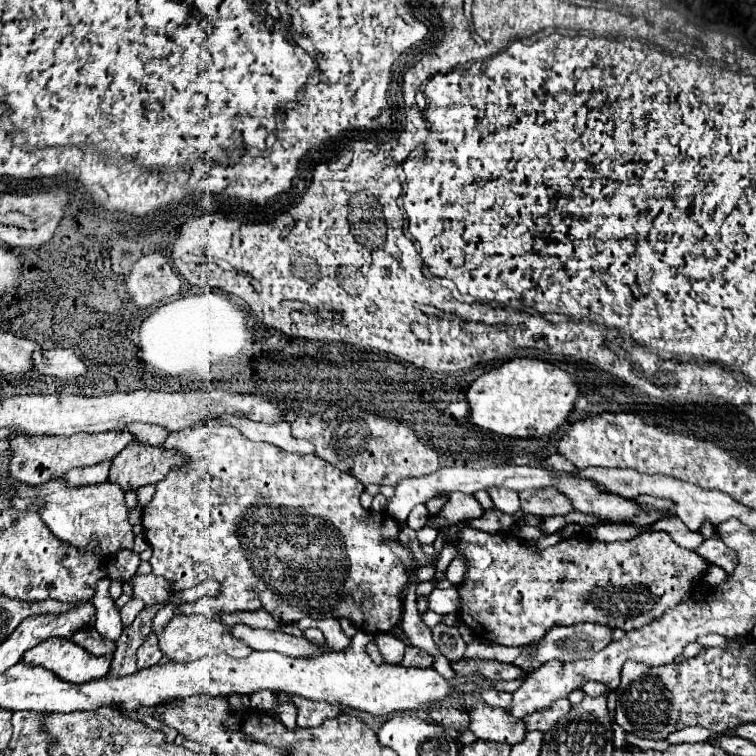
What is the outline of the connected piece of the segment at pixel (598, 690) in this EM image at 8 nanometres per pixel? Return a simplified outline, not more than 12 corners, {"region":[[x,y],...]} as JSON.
{"region":[[588,681],[580,687],[586,695],[598,697],[608,695],[610,689],[606,685]]}

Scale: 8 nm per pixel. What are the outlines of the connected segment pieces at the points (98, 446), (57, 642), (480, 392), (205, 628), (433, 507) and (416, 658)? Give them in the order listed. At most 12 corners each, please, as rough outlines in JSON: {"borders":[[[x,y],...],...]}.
{"borders":[[[128,431],[10,437],[10,475],[42,485],[116,457]],[[52,637],[24,661],[62,681],[108,675],[112,655],[96,657],[70,639]],[[526,357],[478,377],[470,423],[530,439],[574,409],[574,375]],[[174,615],[156,635],[172,661],[252,649],[214,615]],[[438,493],[426,501],[428,513],[436,517],[444,507],[444,497],[448,493]],[[406,647],[404,667],[434,667],[434,657]]]}

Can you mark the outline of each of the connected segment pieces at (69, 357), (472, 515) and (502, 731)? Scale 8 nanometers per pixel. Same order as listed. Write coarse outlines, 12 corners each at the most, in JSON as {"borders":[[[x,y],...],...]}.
{"borders":[[[72,349],[32,353],[34,369],[60,379],[86,375]],[[452,493],[442,517],[430,527],[478,519],[484,507],[474,495]],[[484,703],[470,709],[470,731],[484,741],[516,745],[524,723]]]}

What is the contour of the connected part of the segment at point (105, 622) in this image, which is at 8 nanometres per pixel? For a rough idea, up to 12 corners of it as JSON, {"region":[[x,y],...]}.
{"region":[[108,577],[98,581],[92,605],[94,627],[102,637],[116,641],[122,635],[120,611],[108,587]]}

